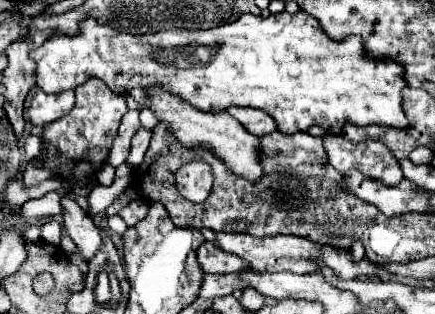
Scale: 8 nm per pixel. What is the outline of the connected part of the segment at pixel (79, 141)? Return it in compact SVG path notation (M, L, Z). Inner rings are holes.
M89 79L85 85L75 89L75 95L77 95L77 103L73 111L61 117L61 121L45 125L43 137L41 137L43 147L39 153L41 165L37 165L35 161L29 161L23 173L25 187L33 187L43 183L45 179L57 177L59 167L71 169L71 175L77 179L77 183L89 183L107 163L111 145L117 137L119 123L123 115L127 113L125 97L111 93L101 79Z

